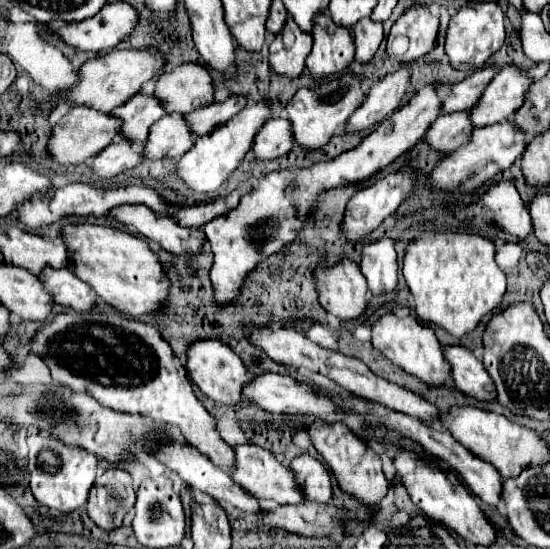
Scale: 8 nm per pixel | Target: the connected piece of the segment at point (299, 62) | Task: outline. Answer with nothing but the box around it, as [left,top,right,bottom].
[269,16,313,78]

